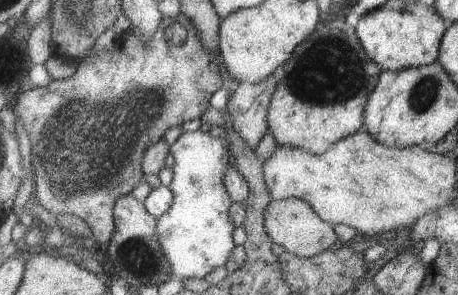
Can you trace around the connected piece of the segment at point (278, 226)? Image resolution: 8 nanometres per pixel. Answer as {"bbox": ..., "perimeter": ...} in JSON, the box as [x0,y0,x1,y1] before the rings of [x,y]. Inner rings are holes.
{"bbox":[267,197,341,257],"perimeter":[[[298,197],[274,199],[267,208],[267,227],[276,244],[301,257],[322,254],[341,239],[335,225],[324,220],[310,202]]]}

